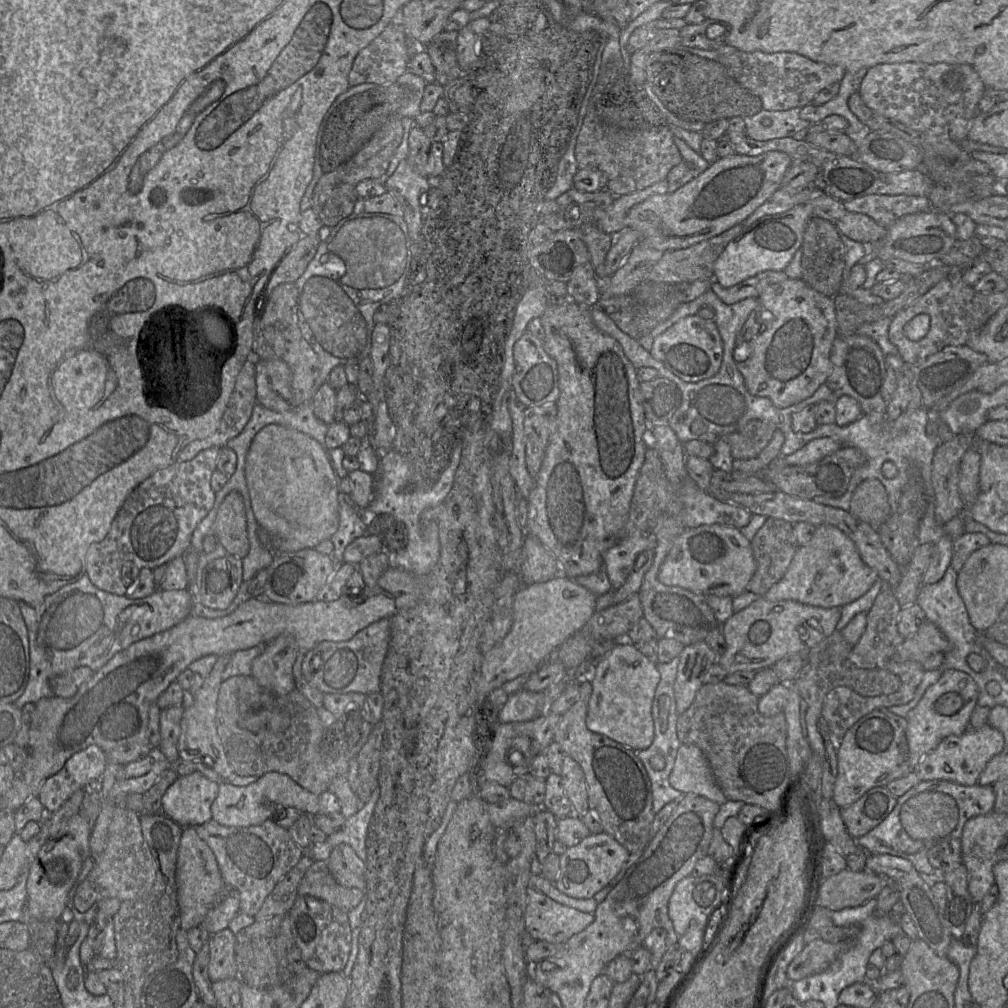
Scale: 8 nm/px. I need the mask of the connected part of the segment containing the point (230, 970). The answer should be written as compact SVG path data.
M228 928L211 935L208 942L208 975L211 982L237 978L235 941L236 934Z

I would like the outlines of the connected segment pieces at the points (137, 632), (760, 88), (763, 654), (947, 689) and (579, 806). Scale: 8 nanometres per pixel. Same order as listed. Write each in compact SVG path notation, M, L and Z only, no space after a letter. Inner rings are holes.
M85 574L78 581L66 584L55 593L47 595L42 604L31 604L24 601L18 601L18 603L28 630L30 649L28 684L24 693L14 702L18 708L22 709L26 703L37 703L44 697L55 695L49 685L50 678L69 673L81 666L97 671L115 654L128 648L131 644L167 631L181 623L192 615L194 597L188 589L164 590L160 588L148 597L130 598L96 587Z
M737 50L719 57L718 61L742 86L760 98L763 109L770 111L807 106L821 90L840 83L846 73L840 66L815 62L794 52L764 53Z
M760 597L720 624L720 630L725 638L725 650L718 655L717 664L728 674L772 667L786 655L806 654L836 631L840 618L839 607L822 608L793 600L772 602Z
M954 669L943 671L939 680L927 688L921 700L906 717L912 771L944 738L965 733L978 697L979 688L975 681L968 674Z
M564 755L560 773L563 790L570 800L572 812L580 817L589 810L587 784L580 765Z

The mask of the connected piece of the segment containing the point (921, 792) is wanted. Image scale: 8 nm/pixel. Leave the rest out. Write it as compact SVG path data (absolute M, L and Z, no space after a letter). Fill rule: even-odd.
M946 780L920 781L897 798L895 808L883 822L856 841L868 854L889 854L906 859L920 875L930 881L942 879L939 871L929 863L929 850L942 840L961 839L966 823L991 813L994 804L992 785L965 786Z

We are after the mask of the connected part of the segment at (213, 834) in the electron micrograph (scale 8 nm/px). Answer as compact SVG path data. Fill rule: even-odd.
M272 819L249 827L223 826L209 820L195 827L198 835L213 851L225 887L233 889L240 900L240 912L255 916L275 885L305 854L288 830Z

